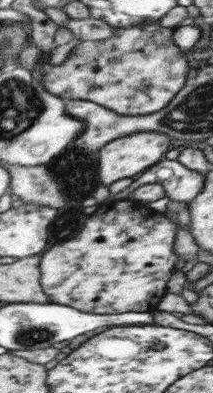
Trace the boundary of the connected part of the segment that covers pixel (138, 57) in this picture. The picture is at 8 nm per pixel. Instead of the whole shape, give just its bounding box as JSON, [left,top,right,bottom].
[19,22,189,116]

